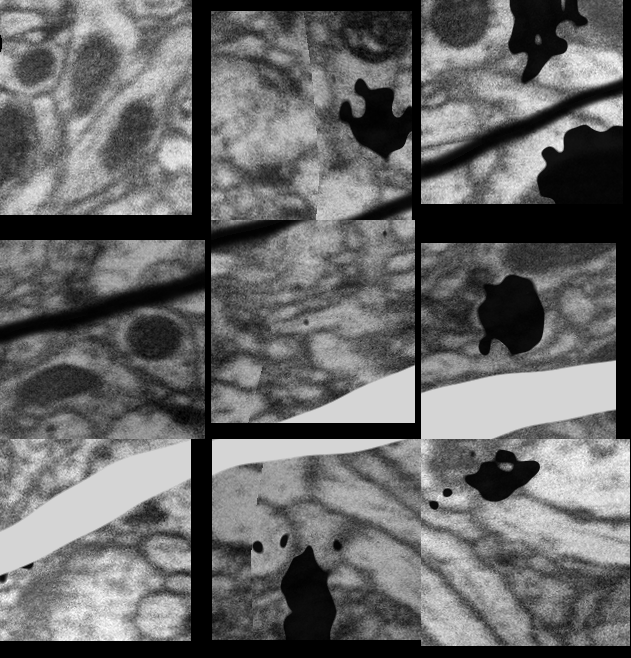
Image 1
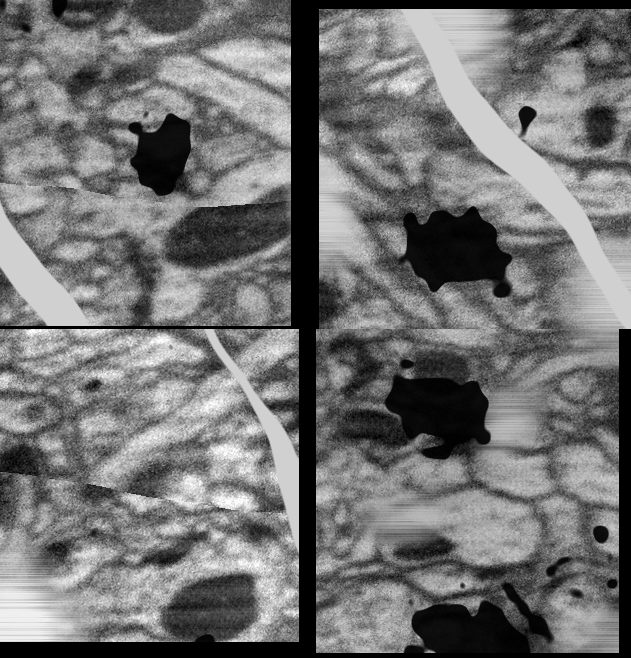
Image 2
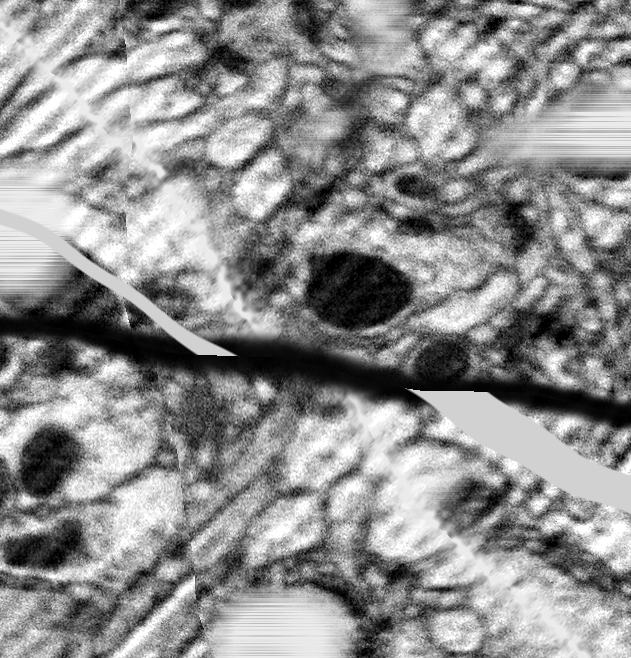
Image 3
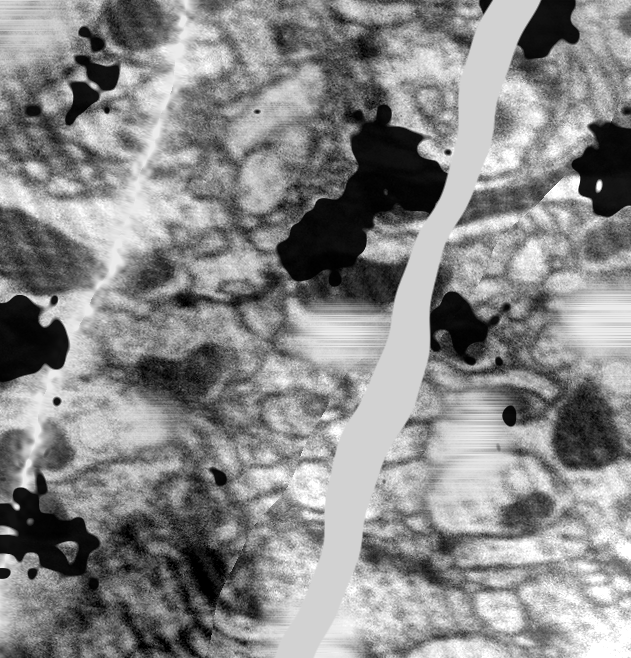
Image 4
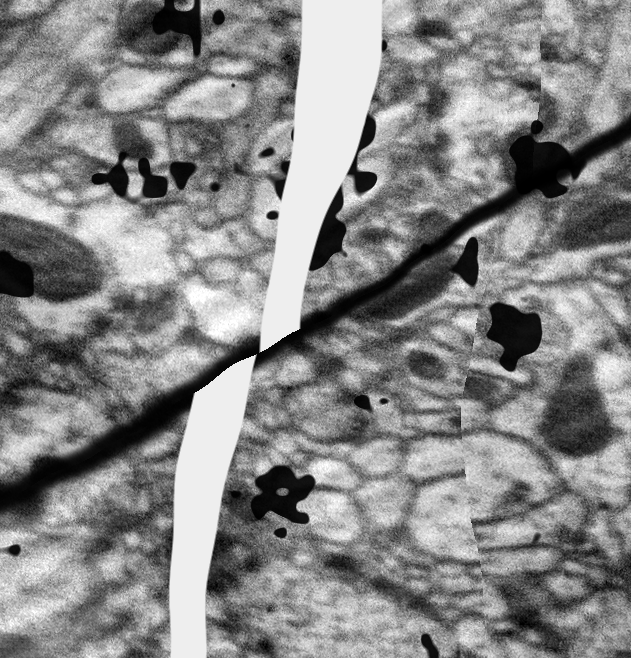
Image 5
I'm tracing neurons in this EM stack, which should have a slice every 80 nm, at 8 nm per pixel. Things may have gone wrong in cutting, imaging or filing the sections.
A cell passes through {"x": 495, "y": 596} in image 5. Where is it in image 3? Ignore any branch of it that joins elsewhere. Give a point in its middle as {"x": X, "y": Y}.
{"x": 458, "y": 628}

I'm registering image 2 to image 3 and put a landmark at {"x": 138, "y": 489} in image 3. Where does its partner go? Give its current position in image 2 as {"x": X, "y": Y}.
{"x": 467, "y": 162}

